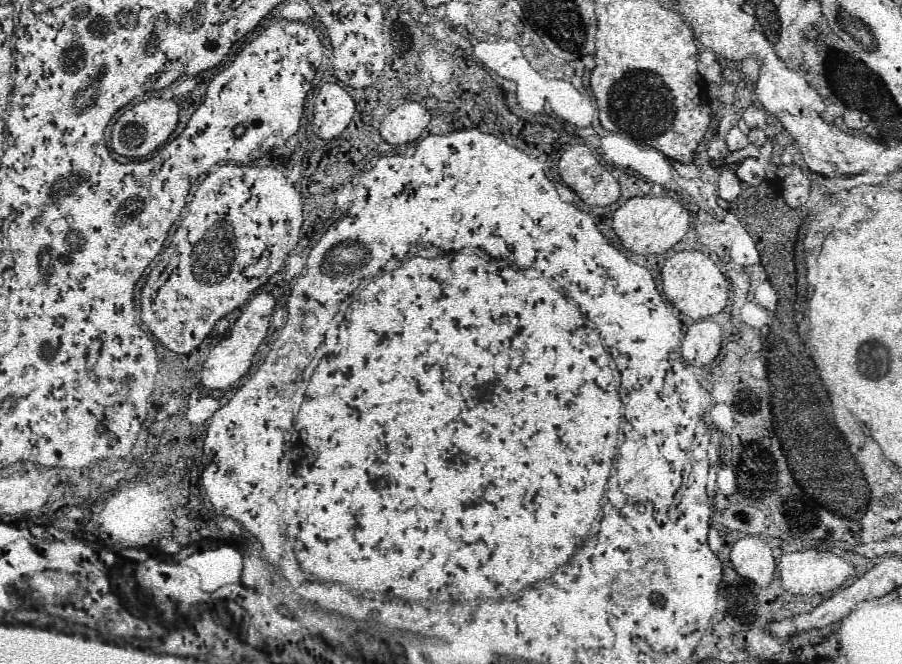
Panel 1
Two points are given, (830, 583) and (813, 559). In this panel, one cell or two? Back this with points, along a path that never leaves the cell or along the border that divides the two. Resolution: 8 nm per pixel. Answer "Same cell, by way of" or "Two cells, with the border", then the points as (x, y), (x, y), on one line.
Same cell, by way of (822, 572)

